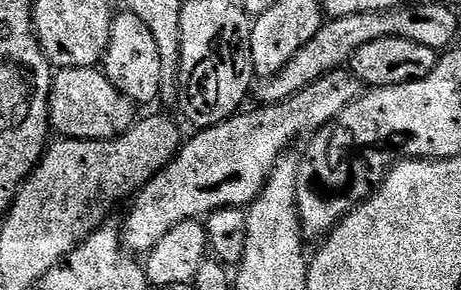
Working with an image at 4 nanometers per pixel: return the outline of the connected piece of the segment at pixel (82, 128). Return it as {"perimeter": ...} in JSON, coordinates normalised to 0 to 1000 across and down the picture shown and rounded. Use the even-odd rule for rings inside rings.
{"perimeter":[[[141,234],[121,259],[111,359],[119,421],[158,483],[243,483],[280,459],[293,431],[291,355],[280,348],[210,234]]]}

